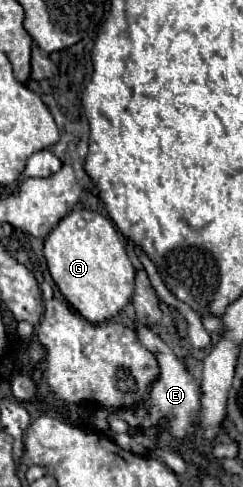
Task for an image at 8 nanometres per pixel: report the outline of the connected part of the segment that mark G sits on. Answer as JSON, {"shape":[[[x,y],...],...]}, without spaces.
{"shape":[[[76,209],[68,213],[46,237],[44,257],[60,293],[92,323],[102,323],[120,313],[134,293],[136,269],[126,255],[114,223],[96,211]]]}

